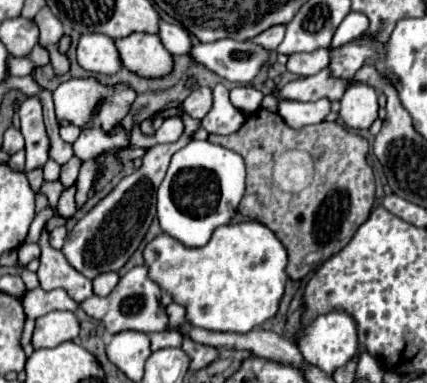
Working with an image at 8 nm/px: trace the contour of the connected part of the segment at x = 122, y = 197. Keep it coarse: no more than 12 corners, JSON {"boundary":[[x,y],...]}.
{"boundary":[[173,144],[149,148],[69,232],[63,254],[87,278],[119,270],[155,218]]}

